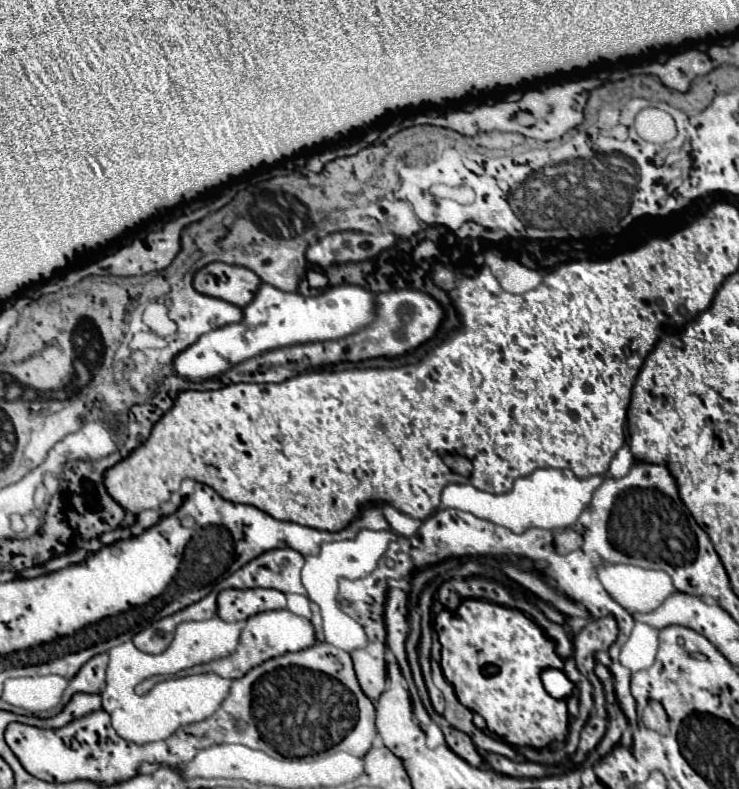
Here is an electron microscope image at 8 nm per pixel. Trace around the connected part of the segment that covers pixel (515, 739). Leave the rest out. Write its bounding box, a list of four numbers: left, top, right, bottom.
[436,598,566,748]

